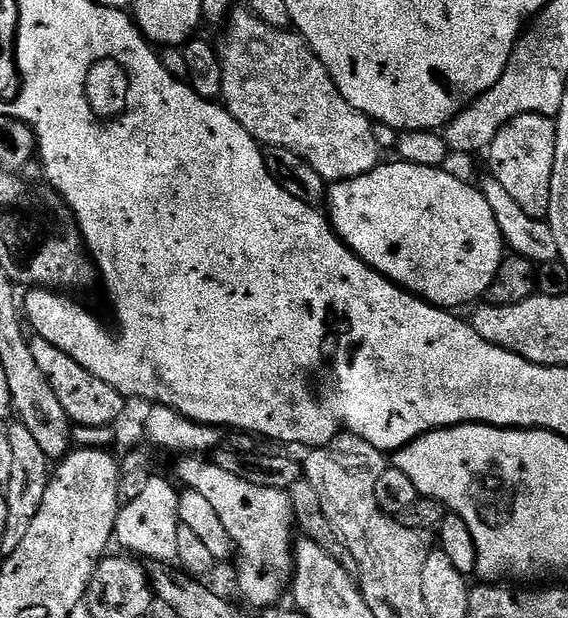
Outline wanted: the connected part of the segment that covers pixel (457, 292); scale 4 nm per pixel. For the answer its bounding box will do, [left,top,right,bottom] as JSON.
[328,160,504,311]

